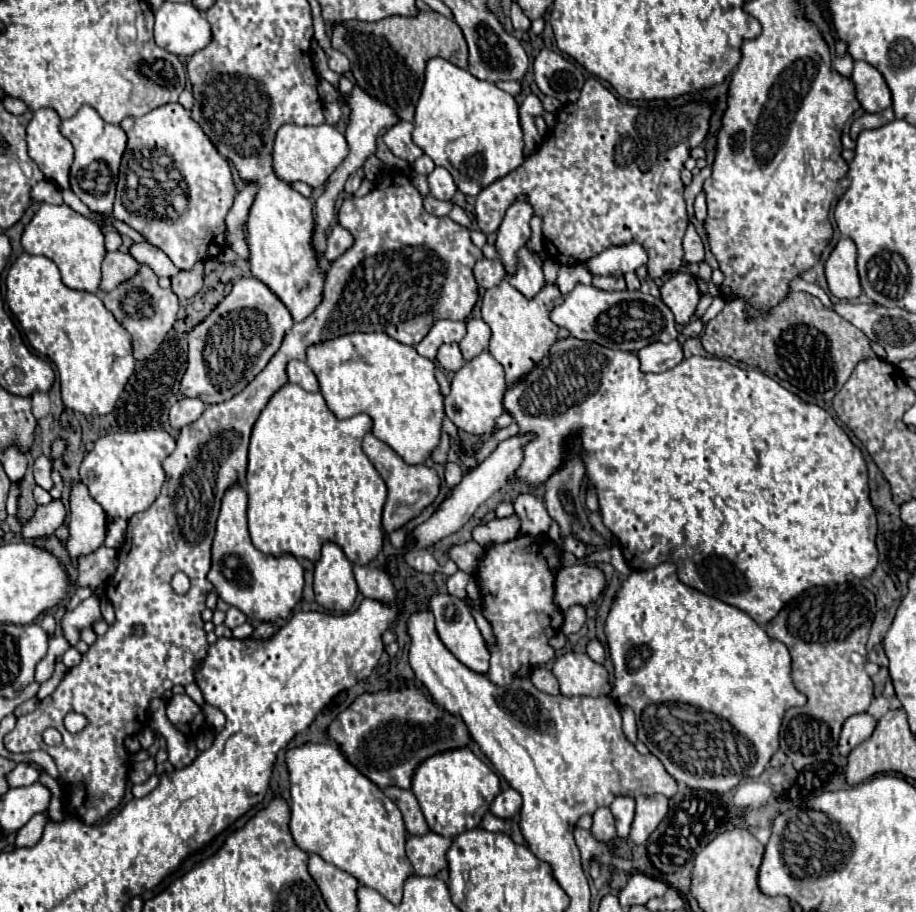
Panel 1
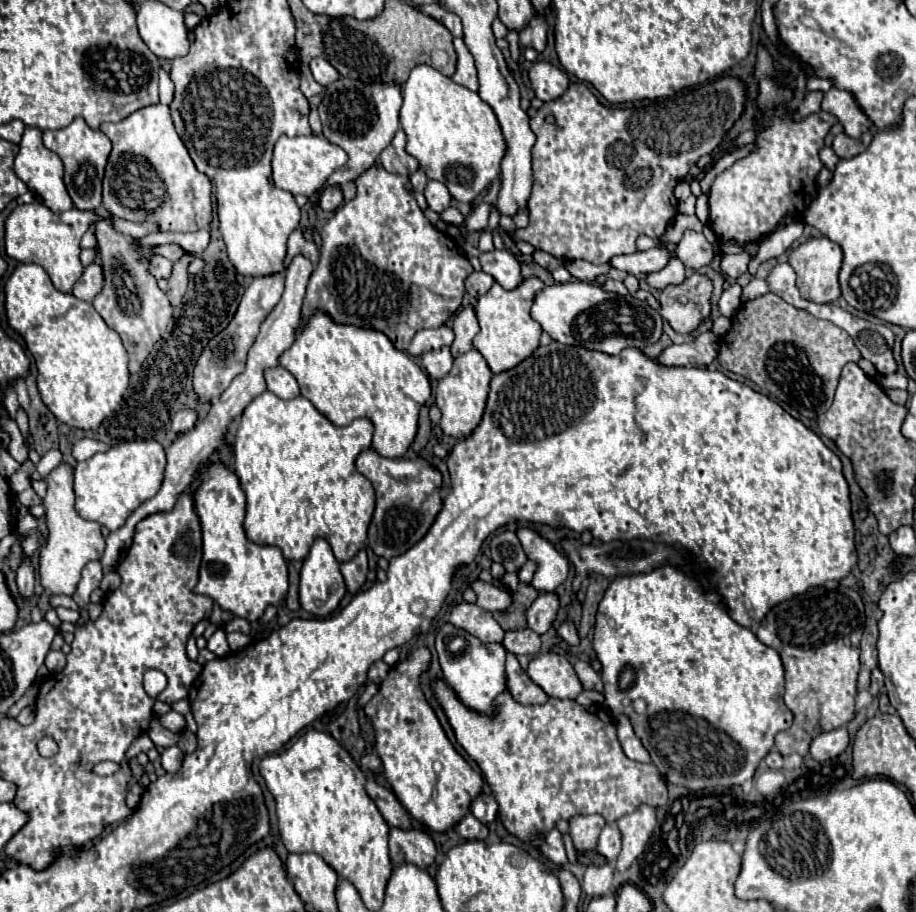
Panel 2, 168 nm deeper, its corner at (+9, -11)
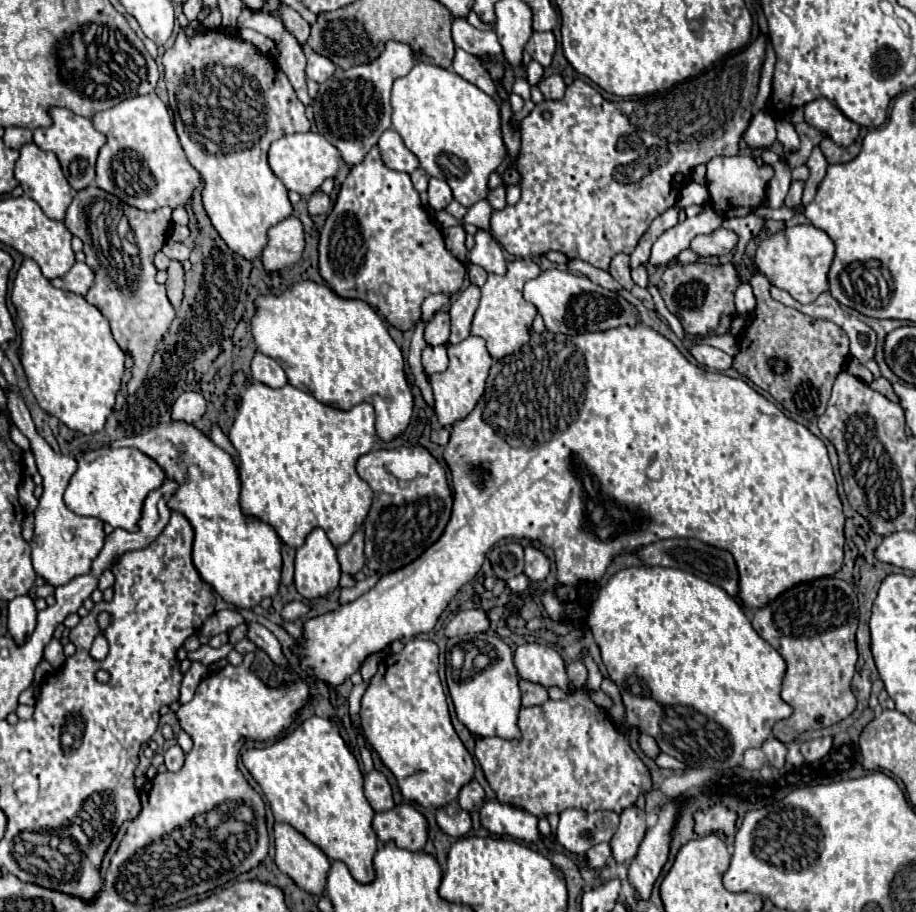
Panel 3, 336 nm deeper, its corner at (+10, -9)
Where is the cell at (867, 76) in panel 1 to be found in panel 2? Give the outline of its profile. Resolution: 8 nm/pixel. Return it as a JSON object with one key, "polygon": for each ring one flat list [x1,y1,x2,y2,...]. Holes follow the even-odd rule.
{"polygon":[[833,86,825,94,821,110,835,114,841,120,845,134,849,134,851,138,859,138,873,126,873,122,869,122,869,116,861,110,861,106,857,106,857,100,853,98,853,94,849,94,849,90,839,90]]}

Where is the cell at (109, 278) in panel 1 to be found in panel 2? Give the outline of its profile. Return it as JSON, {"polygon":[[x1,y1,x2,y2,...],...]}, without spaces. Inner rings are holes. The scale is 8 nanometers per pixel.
{"polygon":[[97,262,89,264,83,272,83,276,79,278,79,282,75,284,73,288,73,296,77,296,79,300,85,300,85,302,91,302,99,292,101,292,101,286,103,286,105,278,101,274,101,266]]}

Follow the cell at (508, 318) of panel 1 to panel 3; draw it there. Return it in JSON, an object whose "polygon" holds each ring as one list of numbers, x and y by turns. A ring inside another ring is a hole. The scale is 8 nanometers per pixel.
{"polygon":[[518,258,518,260,508,262,504,276,488,274,486,284,482,286,480,306,478,306,474,320,472,320,472,334,486,340,486,348,494,360,500,360,500,358,520,350,528,342,530,326,536,316,536,306,532,302,524,300,522,286,526,280,536,278,538,274,540,274,540,268,530,258,528,260]]}

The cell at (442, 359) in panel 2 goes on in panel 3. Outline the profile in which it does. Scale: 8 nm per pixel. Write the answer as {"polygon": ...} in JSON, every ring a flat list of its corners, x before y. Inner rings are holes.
{"polygon":[[426,346,422,350,422,366,424,366,426,374,444,372,448,368,446,346]]}

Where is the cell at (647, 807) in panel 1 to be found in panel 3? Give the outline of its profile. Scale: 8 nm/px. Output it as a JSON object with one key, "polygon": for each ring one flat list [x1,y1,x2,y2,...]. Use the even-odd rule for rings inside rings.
{"polygon":[[630,806,620,814,620,826,610,840,612,856,616,862,626,862,636,856,646,828,646,812,642,808]]}

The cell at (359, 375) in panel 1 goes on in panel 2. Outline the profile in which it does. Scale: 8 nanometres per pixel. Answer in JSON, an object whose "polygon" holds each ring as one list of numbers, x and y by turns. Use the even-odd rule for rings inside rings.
{"polygon":[[317,312,307,320,293,346,283,352,279,364,297,378,301,396,305,396,329,422,335,426,347,426,355,418,367,418,375,426,371,448,377,450,377,454,385,458,401,458,407,454,417,436,419,410,431,398,431,382,427,374,405,352,397,350,383,332,339,326,329,316]]}

